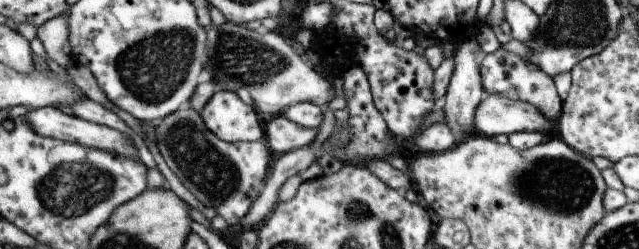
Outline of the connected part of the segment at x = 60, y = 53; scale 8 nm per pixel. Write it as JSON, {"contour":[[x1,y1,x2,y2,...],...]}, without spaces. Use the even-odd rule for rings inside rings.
{"contour":[[58,16,37,28,37,37,42,42,48,57,61,68,67,68,72,61,72,46,68,40,68,16]]}

